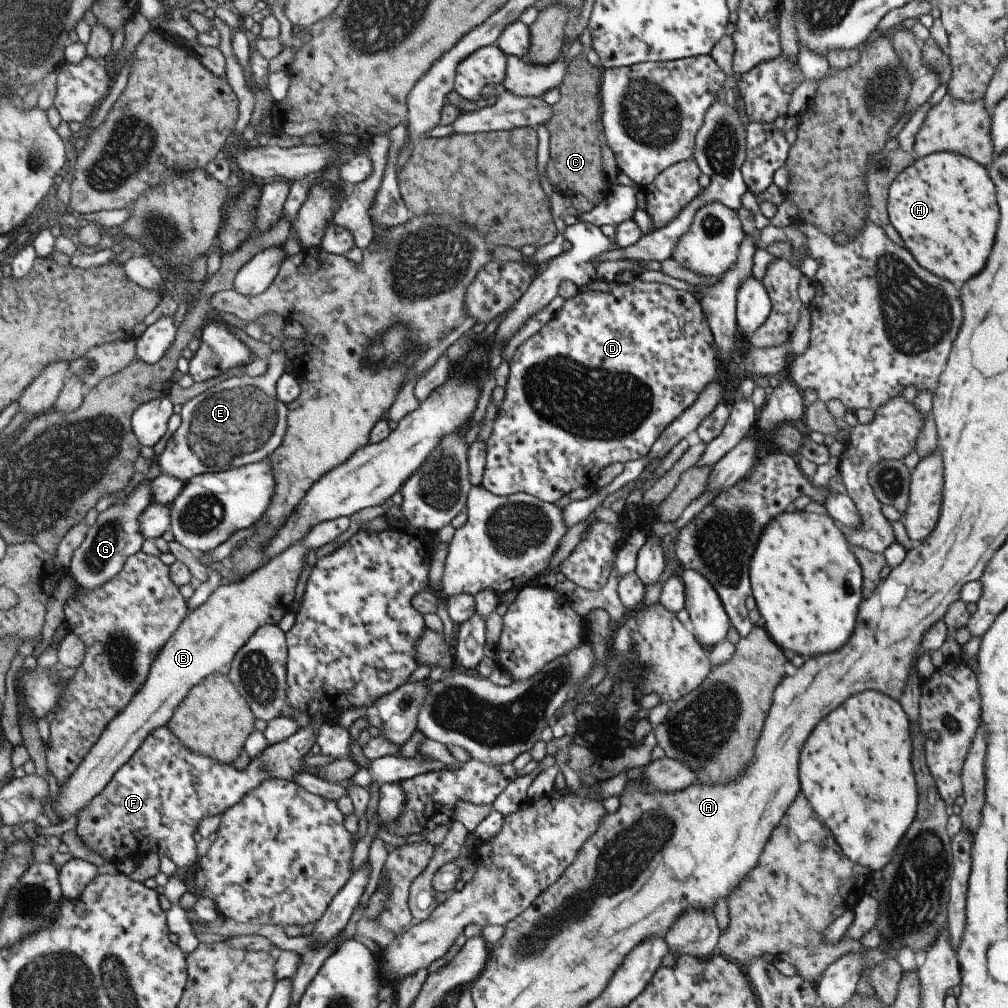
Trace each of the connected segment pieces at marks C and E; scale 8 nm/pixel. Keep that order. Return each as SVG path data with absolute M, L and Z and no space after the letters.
M584 54L571 58L564 80L558 86L559 100L551 105L551 118L544 124L549 133L548 162L545 174L553 190L572 198L576 193L587 199L599 200L610 187L609 179L601 168L601 145L603 144L599 127L600 99L599 85L601 69L587 62Z
M281 345L279 348L271 352L265 372L257 378L247 376L242 371L222 373L215 378L215 382L211 382L205 391L181 405L180 424L166 440L162 452L155 457L151 446L140 446L138 456L150 464L155 462L159 473L163 471L161 474L184 483L205 471L226 471L232 467L247 466L247 463L261 462L261 458L270 455L279 446L288 411L286 404L277 400L275 390L276 380L284 372L283 362L286 359Z

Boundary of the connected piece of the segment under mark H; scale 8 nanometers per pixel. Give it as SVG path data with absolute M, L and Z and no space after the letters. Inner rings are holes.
M936 152L906 166L889 185L886 213L919 266L954 285L973 278L993 248L998 218L995 187L986 167L959 154Z

